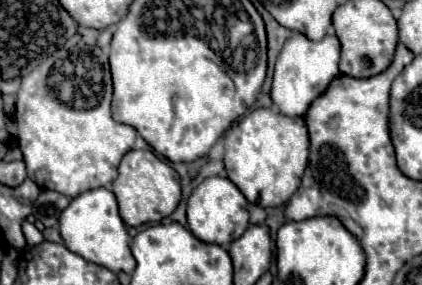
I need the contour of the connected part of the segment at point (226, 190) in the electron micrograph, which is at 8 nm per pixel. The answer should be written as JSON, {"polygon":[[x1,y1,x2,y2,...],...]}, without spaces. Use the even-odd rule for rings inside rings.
{"polygon":[[209,177,191,193,187,201,189,231,203,243,215,243,215,245,227,247,229,243,239,239,239,235,243,235,243,231,247,231,249,227,247,205,249,203,243,197,243,193,229,179]]}

